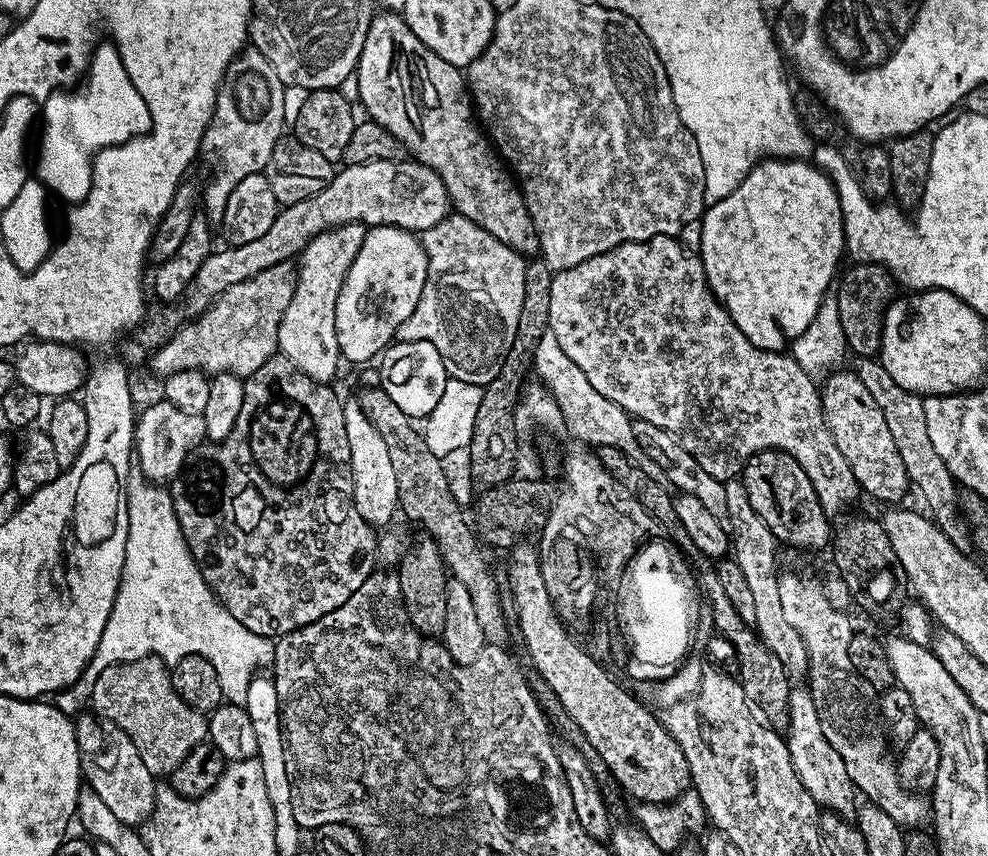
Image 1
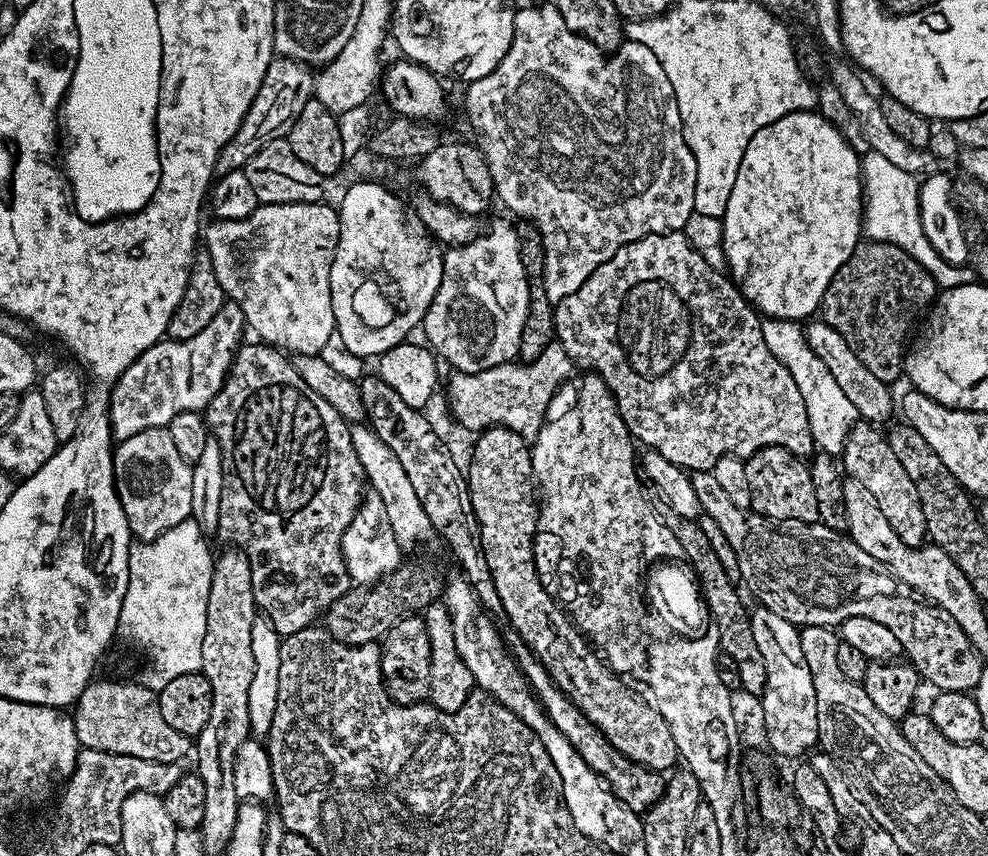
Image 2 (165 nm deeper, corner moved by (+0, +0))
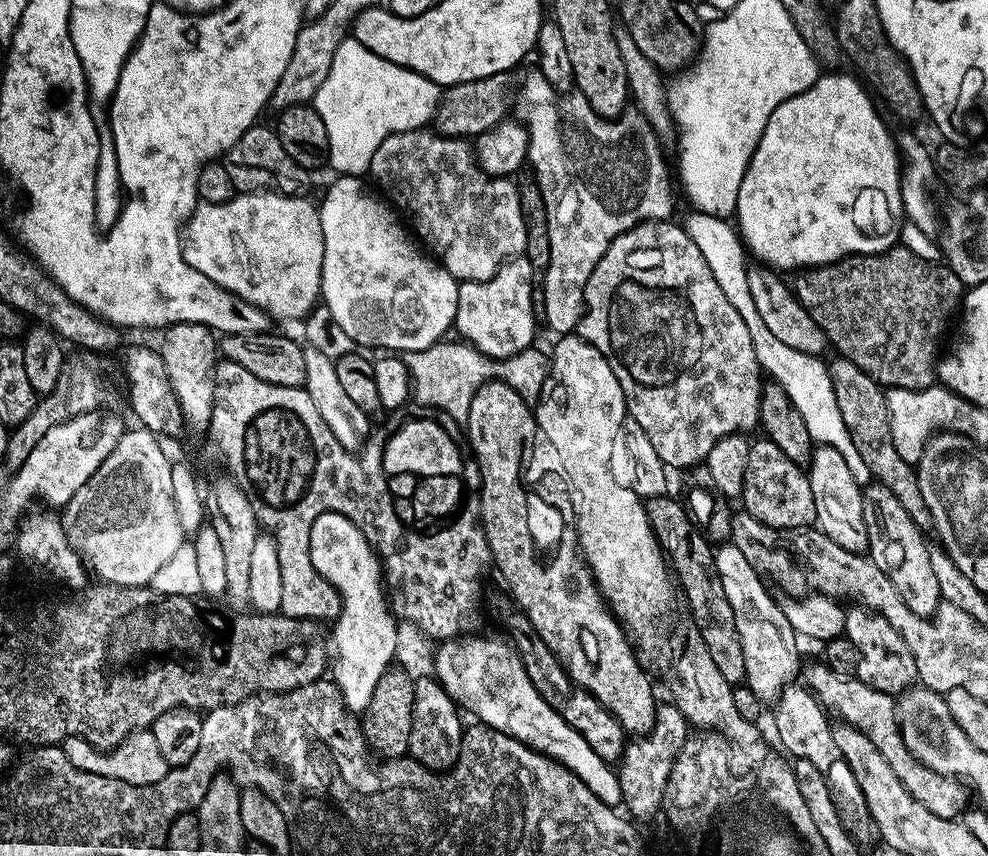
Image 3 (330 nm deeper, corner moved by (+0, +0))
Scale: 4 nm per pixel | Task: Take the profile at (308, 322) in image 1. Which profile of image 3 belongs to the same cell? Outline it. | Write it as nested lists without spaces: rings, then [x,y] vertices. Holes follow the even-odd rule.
[[[275,190],[240,192],[221,204],[197,203],[182,229],[184,260],[218,286],[238,294],[246,302],[267,312],[273,321],[303,321],[321,299],[322,222],[320,210],[304,194],[285,196]]]

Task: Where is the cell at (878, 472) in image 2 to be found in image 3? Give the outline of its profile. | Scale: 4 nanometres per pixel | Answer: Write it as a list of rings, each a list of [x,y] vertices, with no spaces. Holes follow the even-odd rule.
[[[872,482],[863,489],[864,525],[868,531],[867,555],[894,582],[894,590],[902,594],[902,602],[914,610],[914,614],[931,618],[941,604],[938,581],[934,578],[930,566],[929,541],[924,541],[925,533],[915,524],[914,519],[906,514],[902,502],[886,490],[879,482]]]

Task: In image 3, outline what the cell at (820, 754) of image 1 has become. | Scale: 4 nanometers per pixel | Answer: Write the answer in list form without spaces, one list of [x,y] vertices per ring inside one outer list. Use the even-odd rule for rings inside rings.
[[[721,544],[715,553],[718,578],[722,582],[722,590],[726,590],[726,598],[730,598],[738,638],[742,638],[742,654],[746,654],[746,684],[763,702],[775,702],[795,681],[792,679],[802,668],[800,656],[796,653],[797,632],[787,621],[777,597],[772,597],[764,589],[766,584],[762,576],[750,566],[746,554],[742,554],[736,544]]]

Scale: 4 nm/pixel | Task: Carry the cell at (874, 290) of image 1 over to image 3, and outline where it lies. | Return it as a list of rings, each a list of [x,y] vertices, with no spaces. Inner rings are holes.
[[[893,246],[883,254],[874,256],[865,256],[863,254],[849,254],[844,259],[838,260],[836,263],[823,264],[820,267],[809,267],[807,270],[800,270],[795,273],[796,284],[794,283],[794,293],[800,304],[809,312],[811,318],[824,331],[827,343],[832,348],[836,347],[843,359],[854,362],[854,366],[858,366],[858,370],[862,370],[866,374],[870,374],[870,378],[874,378],[877,384],[885,389],[905,388],[908,394],[920,392],[923,388],[931,388],[937,383],[936,365],[938,357],[941,355],[940,339],[944,336],[944,331],[948,328],[948,316],[955,317],[958,309],[961,307],[966,291],[966,285],[949,270],[943,263],[935,264],[932,260],[923,260],[920,252],[912,252],[909,248],[903,246]]]

